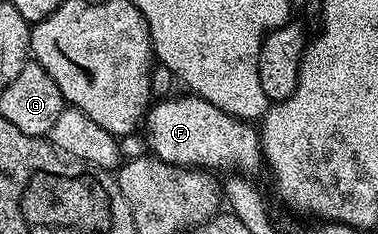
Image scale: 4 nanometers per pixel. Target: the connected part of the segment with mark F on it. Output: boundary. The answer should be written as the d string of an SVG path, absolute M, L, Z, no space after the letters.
M191 93L185 94L186 97L180 99L174 99L175 97L165 97L161 98L159 101L153 102L149 106L148 114L146 116L146 128L148 127L148 143L152 148L150 148L151 154L155 158L166 160L168 163L177 164L179 167L198 167L201 169L217 169L216 167L234 167L230 169L237 169L242 173L251 173L256 166L261 166L262 163L262 152L260 149L260 137L257 128L253 126L251 122L236 119L233 115L228 115L222 109L218 109L214 105L210 105L210 101L205 99L199 99L198 96Z

